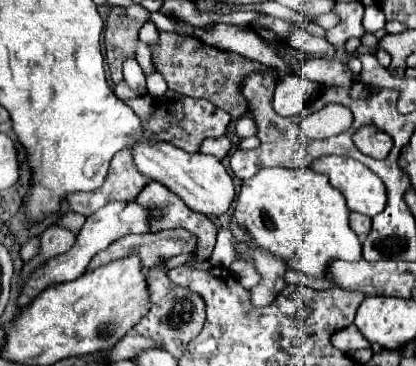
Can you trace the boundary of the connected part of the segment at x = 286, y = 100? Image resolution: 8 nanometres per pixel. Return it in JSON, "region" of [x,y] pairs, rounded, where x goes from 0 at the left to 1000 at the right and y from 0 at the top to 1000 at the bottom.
{"region":[[[716,202],[683,208],[659,257],[659,301],[688,322],[716,317],[736,273],[755,268],[764,251],[769,235],[760,224],[745,224],[740,213],[726,213]]]}

